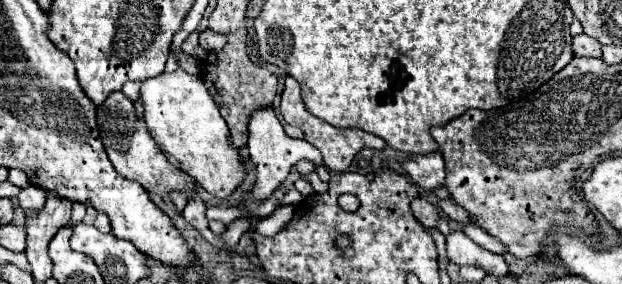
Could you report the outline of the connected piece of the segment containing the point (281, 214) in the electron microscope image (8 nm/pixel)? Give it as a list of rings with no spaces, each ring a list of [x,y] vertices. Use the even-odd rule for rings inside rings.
[[[293,205],[281,206],[277,208],[269,218],[263,218],[255,224],[255,232],[259,232],[261,236],[273,236],[277,232],[281,232],[289,220],[293,218],[295,213],[295,207]]]

